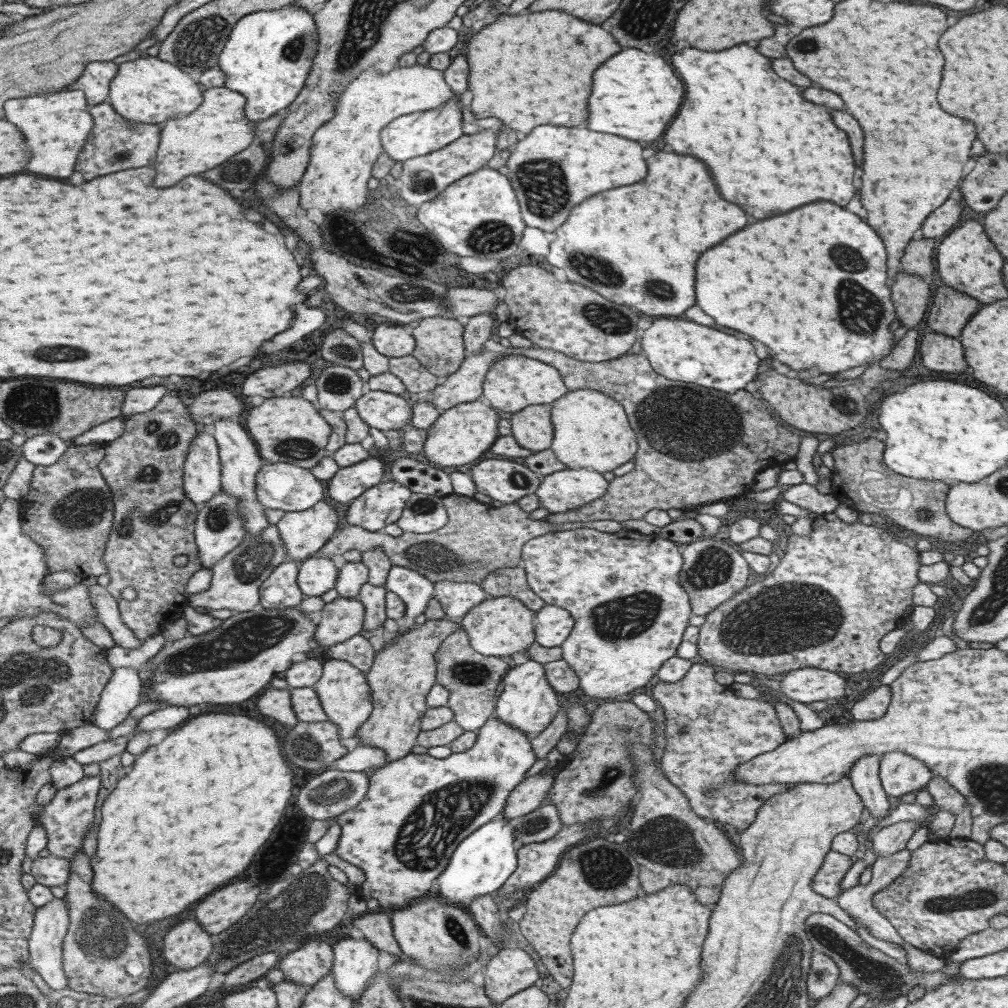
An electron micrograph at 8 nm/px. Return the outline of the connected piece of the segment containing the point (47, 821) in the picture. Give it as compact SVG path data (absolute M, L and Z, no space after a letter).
M83 775L75 783L57 789L44 806L31 803L31 816L35 821L41 822L47 834L46 849L49 855L69 860L73 857L73 853L77 853L77 849L81 849L84 833L93 824L99 786L99 775L89 777Z

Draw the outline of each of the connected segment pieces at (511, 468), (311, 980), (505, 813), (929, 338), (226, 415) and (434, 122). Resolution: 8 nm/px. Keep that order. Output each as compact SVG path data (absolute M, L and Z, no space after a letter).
M489 458L471 466L467 472L477 492L503 504L534 494L540 478L525 465L505 458Z
M311 939L283 955L276 964L276 977L309 988L330 972L332 960L332 946L323 940Z
M555 771L523 778L507 795L507 801L505 801L500 815L510 821L535 810L539 807L539 803L547 797L547 791L555 781L554 776Z
M930 330L919 340L917 350L921 354L921 364L929 370L961 374L967 367L959 338Z
M209 390L191 398L192 403L186 408L190 419L200 426L210 427L217 420L236 422L245 410L243 402L227 390Z
M448 101L441 108L411 112L393 119L381 129L379 141L382 153L389 156L390 160L403 162L444 148L461 136L461 110L455 103Z

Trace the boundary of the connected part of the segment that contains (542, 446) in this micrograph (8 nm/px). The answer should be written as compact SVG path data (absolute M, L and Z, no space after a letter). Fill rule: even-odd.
M551 403L529 405L507 416L511 435L521 448L535 453L550 448L553 438L550 410Z

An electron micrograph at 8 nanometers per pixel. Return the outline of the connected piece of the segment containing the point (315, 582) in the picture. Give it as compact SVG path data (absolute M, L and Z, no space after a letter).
M309 557L298 563L297 587L307 596L319 596L335 586L338 569L325 557Z

